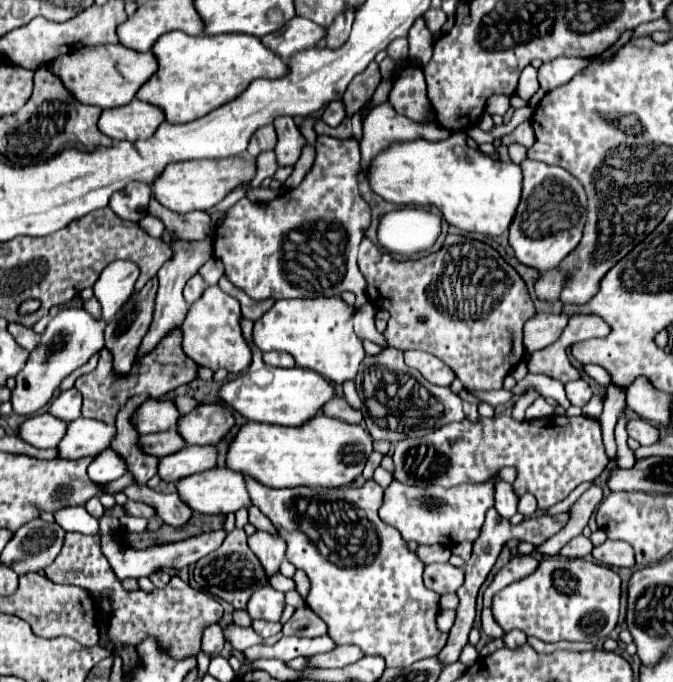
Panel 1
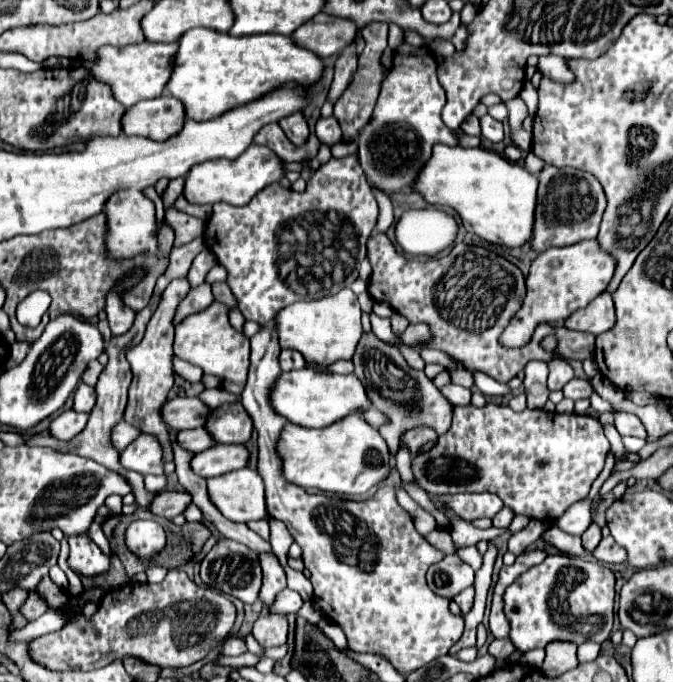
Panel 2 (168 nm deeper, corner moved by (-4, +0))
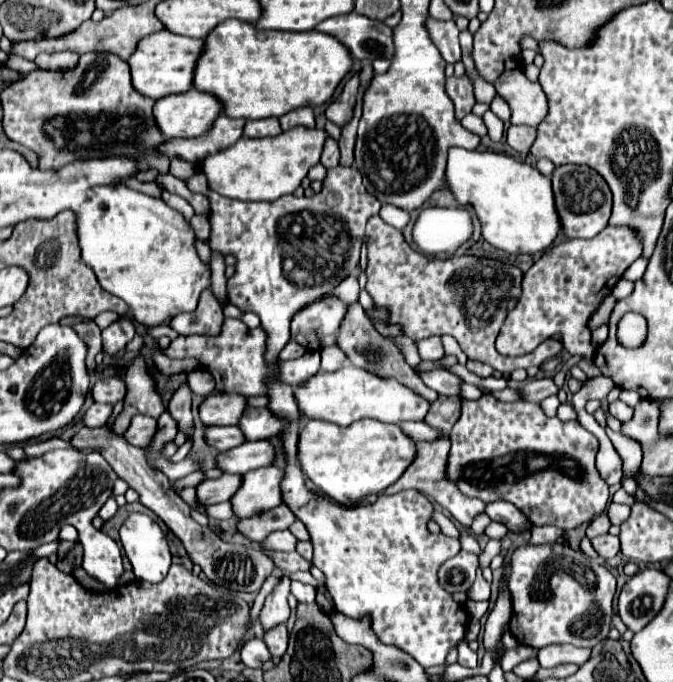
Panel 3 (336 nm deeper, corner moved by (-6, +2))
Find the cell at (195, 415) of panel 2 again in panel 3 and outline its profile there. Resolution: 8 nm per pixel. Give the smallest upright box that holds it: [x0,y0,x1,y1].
[199,392,247,426]

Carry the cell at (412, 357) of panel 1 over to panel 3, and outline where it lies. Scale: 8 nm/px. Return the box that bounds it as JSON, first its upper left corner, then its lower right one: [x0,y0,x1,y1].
[417,336,445,360]

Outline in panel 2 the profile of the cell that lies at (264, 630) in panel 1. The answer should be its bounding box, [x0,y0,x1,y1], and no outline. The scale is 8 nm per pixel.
[253,616,287,648]

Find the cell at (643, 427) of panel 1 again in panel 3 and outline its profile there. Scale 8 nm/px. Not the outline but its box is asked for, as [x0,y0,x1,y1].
[609,400,633,422]

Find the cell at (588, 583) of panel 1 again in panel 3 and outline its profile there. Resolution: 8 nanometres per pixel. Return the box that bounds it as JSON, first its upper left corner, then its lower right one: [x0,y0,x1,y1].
[509,542,615,650]

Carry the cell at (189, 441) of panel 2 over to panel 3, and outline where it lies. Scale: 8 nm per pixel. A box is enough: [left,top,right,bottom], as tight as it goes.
[205,426,245,452]

